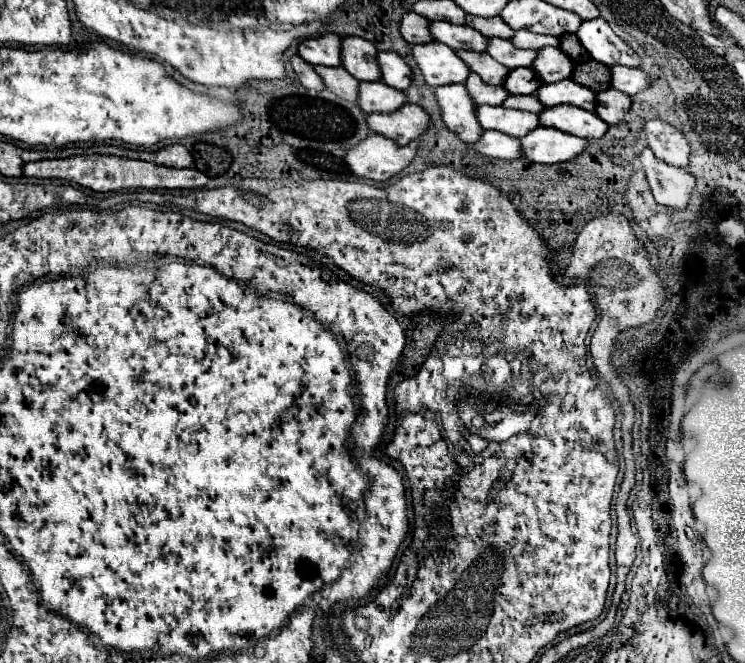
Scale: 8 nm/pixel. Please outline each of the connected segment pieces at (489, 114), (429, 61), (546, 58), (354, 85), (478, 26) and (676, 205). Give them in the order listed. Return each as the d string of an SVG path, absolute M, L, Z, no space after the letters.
M478 106L476 108L478 122L486 130L498 130L508 136L522 138L526 132L540 126L538 114L522 112L522 110L510 110L504 106Z
M442 42L418 44L414 46L414 58L420 64L420 70L430 86L444 86L444 84L464 84L470 68L466 62L452 50L446 48Z
M546 46L540 50L532 68L538 72L544 84L550 84L550 82L570 78L570 72L574 70L574 62L560 48Z
M316 66L316 72L322 76L328 90L338 94L340 98L348 102L358 100L358 80L348 74L344 68L328 68L328 66Z
M466 16L466 24L478 32L482 32L484 36L492 38L492 36L498 36L498 38L510 38L514 36L514 30L500 18L500 16L494 16L494 18L480 18L480 16Z
M650 148L640 154L640 162L646 170L656 202L672 210L686 210L690 204L690 194L696 186L694 176L684 168L658 160Z

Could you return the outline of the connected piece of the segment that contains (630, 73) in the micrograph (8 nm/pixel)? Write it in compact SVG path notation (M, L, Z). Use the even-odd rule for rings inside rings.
M612 66L612 88L626 92L630 96L644 92L646 88L650 88L652 78L640 70L640 68L628 68L628 66Z

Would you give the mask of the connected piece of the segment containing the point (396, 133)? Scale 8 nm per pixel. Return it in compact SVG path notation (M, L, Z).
M406 104L404 108L390 114L370 114L368 126L400 146L416 140L430 126L430 116L418 104Z

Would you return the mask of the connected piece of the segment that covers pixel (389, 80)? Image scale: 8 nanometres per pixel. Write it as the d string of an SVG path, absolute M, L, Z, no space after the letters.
M394 50L380 52L378 62L380 62L380 68L382 68L382 80L388 86L398 88L398 90L406 90L410 86L412 70L400 56L396 56Z

